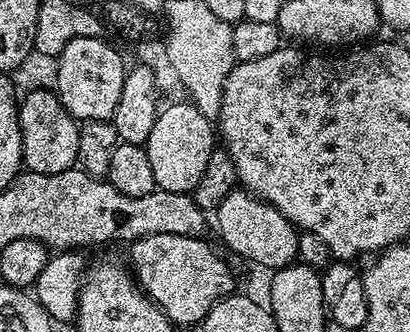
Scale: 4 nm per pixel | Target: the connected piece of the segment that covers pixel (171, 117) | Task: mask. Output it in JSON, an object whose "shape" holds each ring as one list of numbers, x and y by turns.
{"shape":[[193,103,186,104,160,108,159,118,157,123,153,123,153,131,149,131,145,148,158,188,174,193,194,194,205,166,209,163,209,155,217,147,217,133,212,118,201,115]]}

